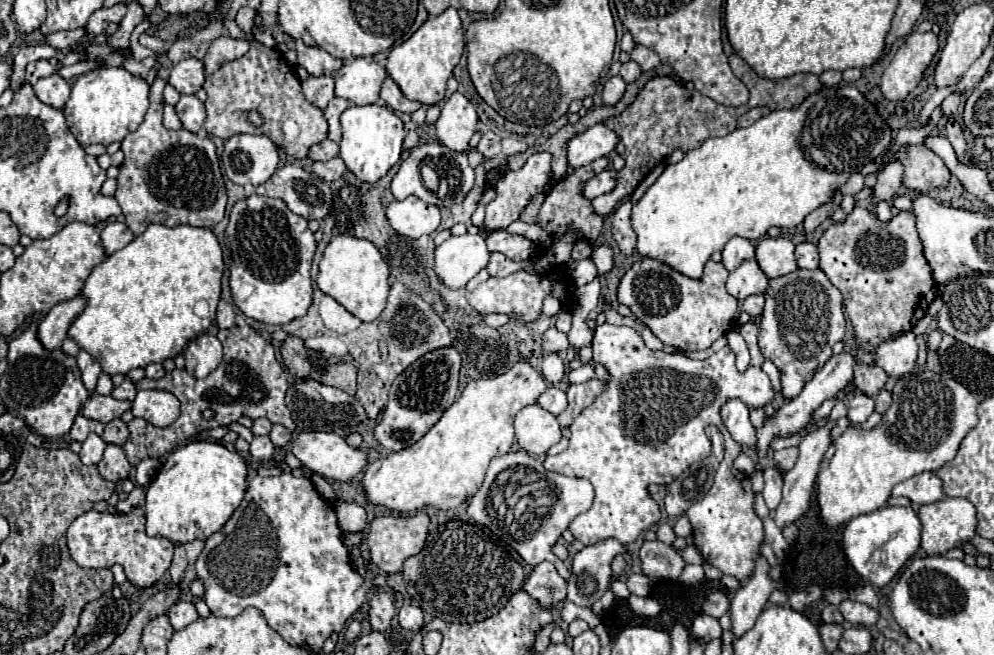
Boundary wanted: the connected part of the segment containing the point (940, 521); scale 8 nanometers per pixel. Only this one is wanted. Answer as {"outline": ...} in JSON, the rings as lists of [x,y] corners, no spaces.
{"outline":[[[944,497],[938,503],[922,505],[918,517],[922,521],[922,549],[928,555],[944,555],[976,535],[976,509],[966,499]]]}

